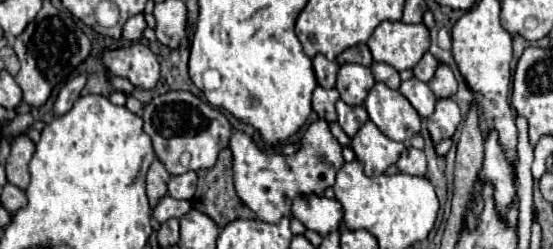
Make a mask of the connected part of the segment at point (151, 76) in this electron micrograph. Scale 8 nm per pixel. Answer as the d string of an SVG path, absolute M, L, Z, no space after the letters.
M134 43L128 49L104 51L102 61L110 73L128 79L140 89L152 89L160 79L160 63L156 55L142 43Z

